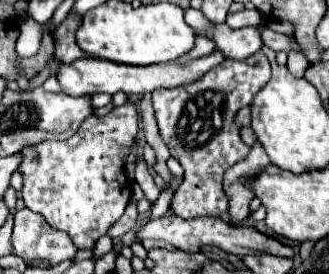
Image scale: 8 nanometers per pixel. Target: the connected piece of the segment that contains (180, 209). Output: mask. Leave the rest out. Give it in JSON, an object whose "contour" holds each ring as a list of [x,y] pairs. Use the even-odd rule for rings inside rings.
{"contour":[[[254,52],[248,60],[238,62],[238,60],[224,60],[218,68],[210,70],[204,78],[190,86],[180,86],[180,88],[170,88],[170,90],[156,90],[152,94],[152,106],[156,112],[156,122],[160,128],[160,134],[164,142],[170,148],[170,154],[180,160],[184,168],[184,182],[178,188],[178,192],[172,198],[172,208],[178,216],[182,218],[196,218],[200,214],[222,214],[228,210],[228,196],[222,186],[222,176],[224,172],[242,160],[250,148],[242,142],[240,138],[240,126],[236,126],[234,116],[238,114],[240,108],[250,106],[252,98],[260,88],[270,80],[270,62],[264,56],[264,52]]]}

